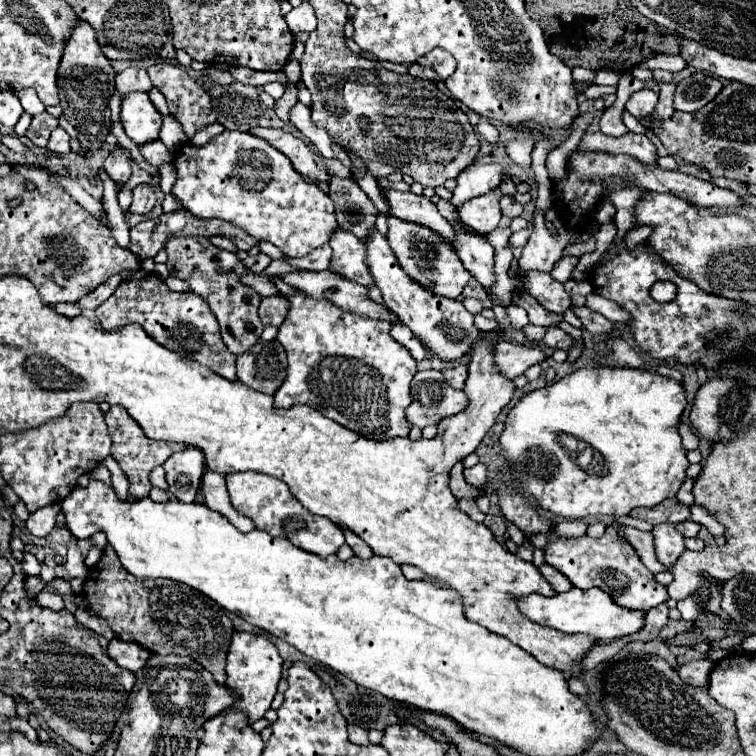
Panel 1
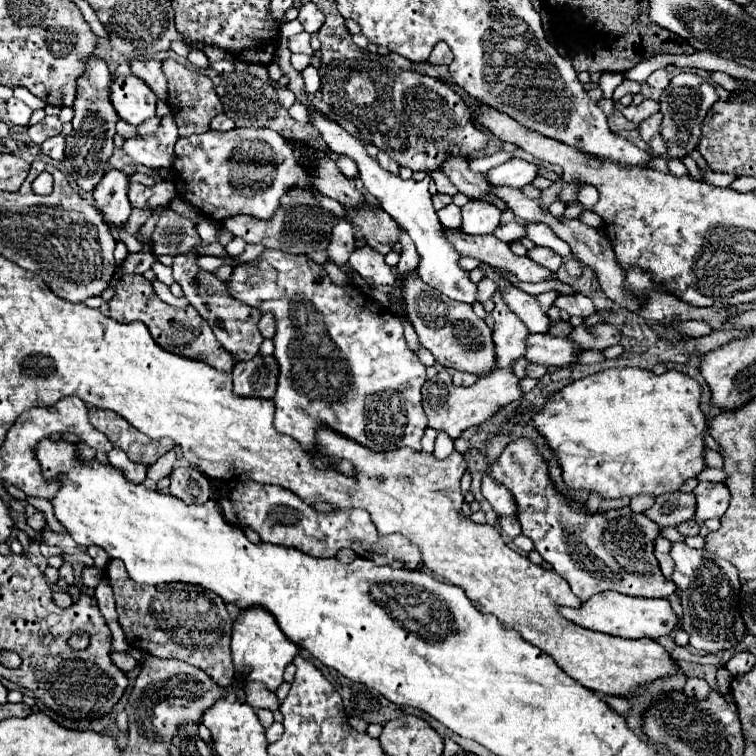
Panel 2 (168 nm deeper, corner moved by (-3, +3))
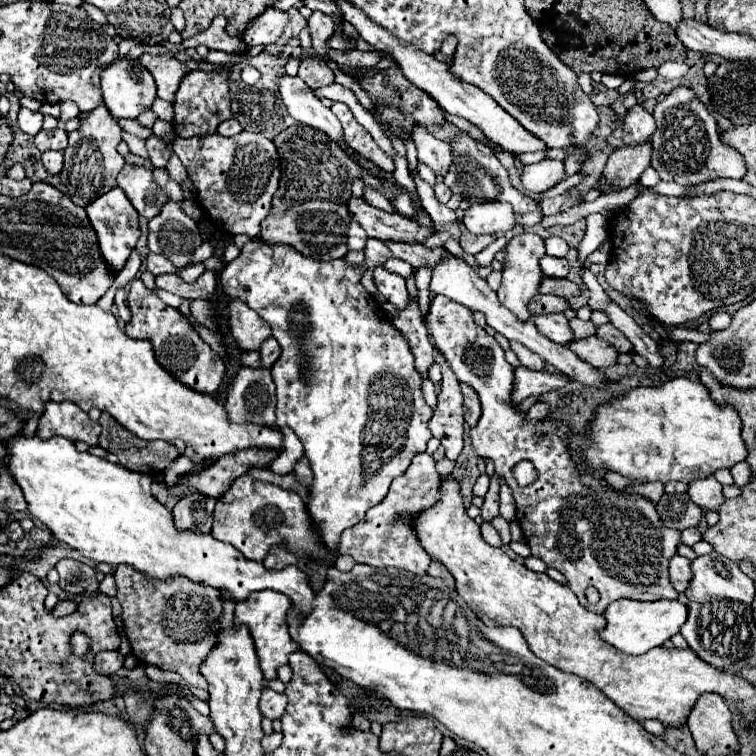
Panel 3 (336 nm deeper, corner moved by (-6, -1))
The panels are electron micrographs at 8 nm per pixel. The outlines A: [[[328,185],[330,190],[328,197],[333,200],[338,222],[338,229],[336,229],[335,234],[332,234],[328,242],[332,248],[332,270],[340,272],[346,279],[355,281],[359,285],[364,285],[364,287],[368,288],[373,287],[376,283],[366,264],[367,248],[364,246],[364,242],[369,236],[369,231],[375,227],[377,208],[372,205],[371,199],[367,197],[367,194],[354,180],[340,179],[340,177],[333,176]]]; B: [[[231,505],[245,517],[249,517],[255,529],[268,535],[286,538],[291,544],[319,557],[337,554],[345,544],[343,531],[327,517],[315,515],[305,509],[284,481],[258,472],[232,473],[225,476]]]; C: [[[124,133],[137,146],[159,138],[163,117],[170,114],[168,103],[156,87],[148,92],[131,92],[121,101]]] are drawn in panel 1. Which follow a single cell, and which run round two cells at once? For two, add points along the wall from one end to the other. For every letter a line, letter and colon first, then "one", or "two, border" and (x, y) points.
A: two, border (338, 228), (340, 227), (352, 232), (363, 242)
B: one
C: two, border (147, 92), (150, 102), (163, 116)

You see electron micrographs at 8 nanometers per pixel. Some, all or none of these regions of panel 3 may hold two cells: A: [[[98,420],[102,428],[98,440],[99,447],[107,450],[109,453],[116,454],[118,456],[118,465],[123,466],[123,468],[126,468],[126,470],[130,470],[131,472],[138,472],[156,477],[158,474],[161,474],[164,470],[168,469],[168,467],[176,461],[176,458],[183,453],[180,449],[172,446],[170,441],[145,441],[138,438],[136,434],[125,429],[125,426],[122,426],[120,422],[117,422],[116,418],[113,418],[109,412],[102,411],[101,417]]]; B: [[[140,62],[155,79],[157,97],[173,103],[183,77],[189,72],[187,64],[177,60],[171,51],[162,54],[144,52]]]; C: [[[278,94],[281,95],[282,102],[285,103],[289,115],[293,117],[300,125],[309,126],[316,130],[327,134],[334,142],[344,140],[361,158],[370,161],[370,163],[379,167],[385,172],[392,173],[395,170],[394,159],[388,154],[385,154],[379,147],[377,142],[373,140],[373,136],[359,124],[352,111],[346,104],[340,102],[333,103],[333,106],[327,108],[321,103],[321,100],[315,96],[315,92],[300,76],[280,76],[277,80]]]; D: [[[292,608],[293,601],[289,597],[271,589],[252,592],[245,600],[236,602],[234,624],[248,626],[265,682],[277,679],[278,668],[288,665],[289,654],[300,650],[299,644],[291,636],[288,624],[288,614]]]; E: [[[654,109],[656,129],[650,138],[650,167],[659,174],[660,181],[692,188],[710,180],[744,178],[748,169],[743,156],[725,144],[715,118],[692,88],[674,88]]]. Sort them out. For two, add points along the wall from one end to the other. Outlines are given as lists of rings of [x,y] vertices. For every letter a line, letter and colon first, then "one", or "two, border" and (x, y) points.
A: one
B: one
C: two, border (329, 109), (340, 124), (343, 139)
D: one
E: one

